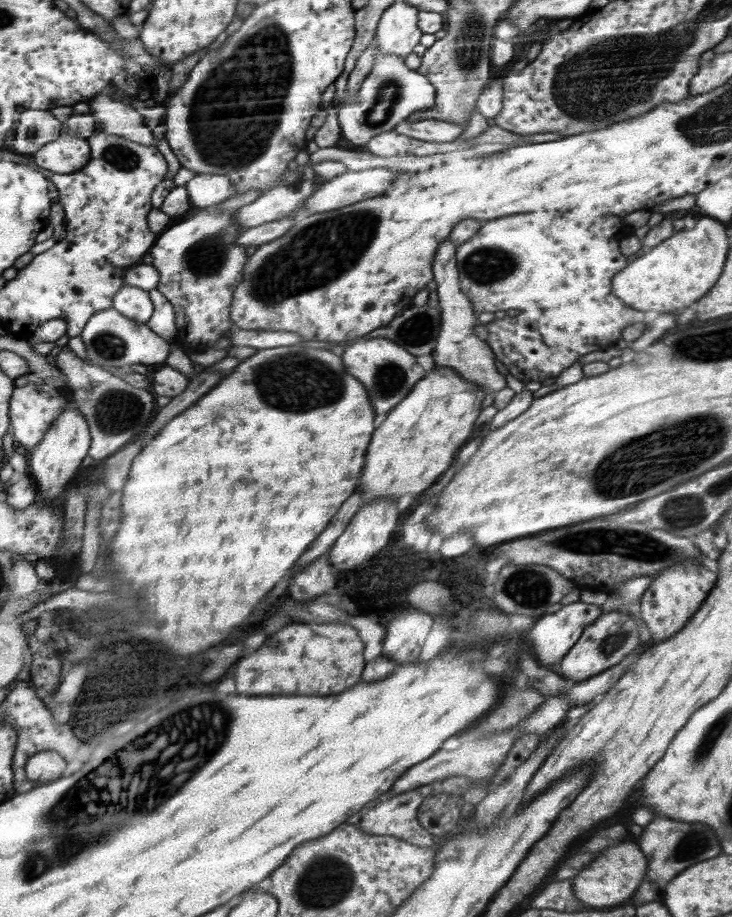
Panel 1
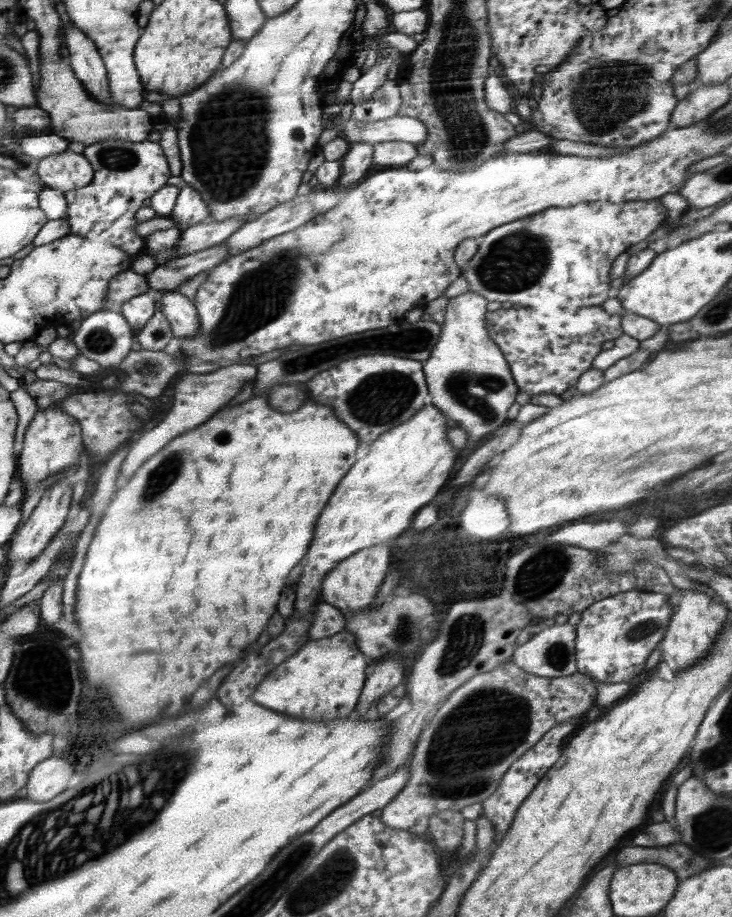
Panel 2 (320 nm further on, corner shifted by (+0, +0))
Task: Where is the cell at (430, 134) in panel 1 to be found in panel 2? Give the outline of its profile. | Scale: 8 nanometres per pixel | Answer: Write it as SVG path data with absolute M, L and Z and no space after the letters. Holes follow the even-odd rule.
M398 115L369 123L359 123L349 119L340 132L350 144L367 142L372 145L391 140L416 144L424 142L428 134L423 122L416 118Z

